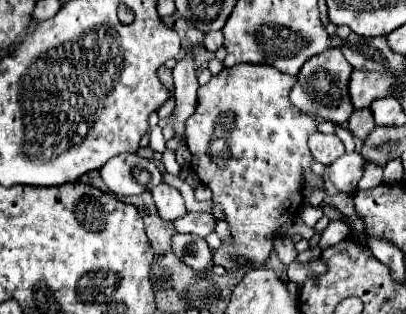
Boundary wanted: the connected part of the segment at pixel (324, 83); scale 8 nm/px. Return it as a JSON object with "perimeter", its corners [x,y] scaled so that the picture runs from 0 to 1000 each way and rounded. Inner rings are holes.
{"perimeter":[[[808,156],[793,175],[778,175],[749,201],[734,239],[734,264],[724,271],[714,296],[714,322],[749,354],[754,366],[768,366],[773,379],[808,379],[818,392],[852,392],[872,354],[867,322],[857,315],[857,239],[867,232],[867,207],[847,188],[837,156]]]}

